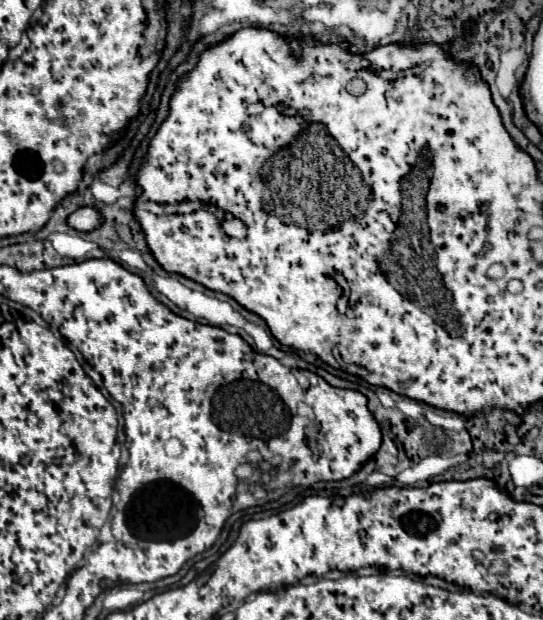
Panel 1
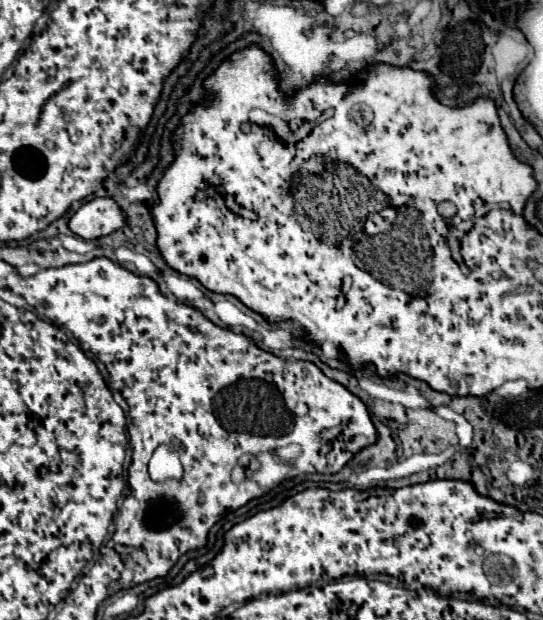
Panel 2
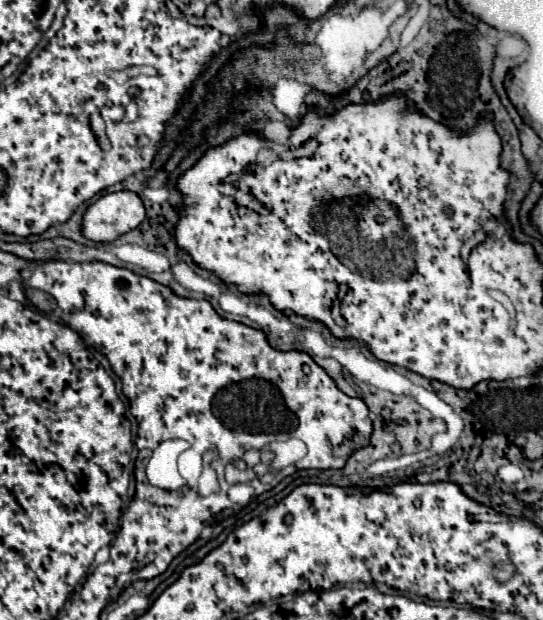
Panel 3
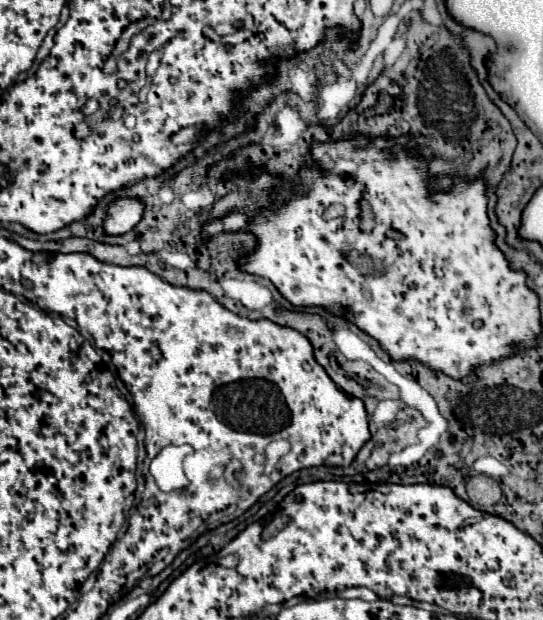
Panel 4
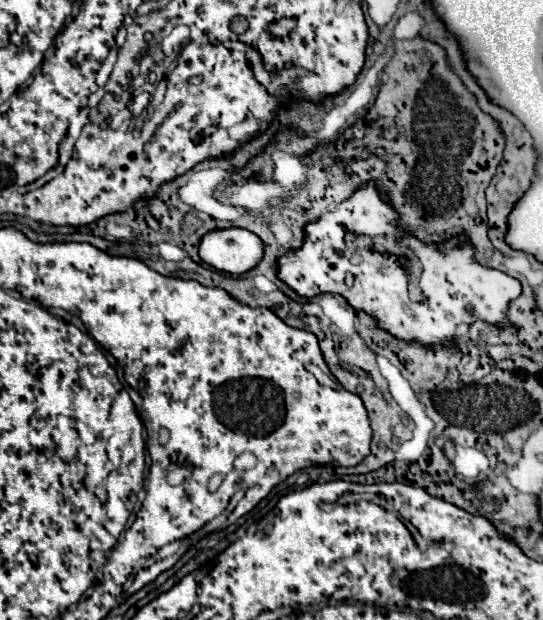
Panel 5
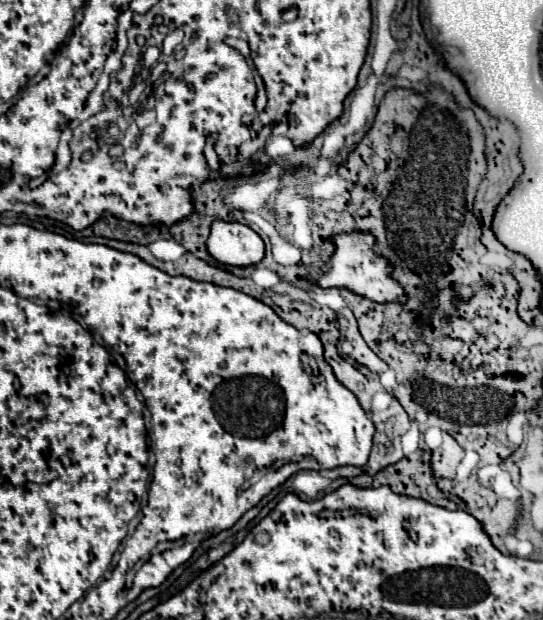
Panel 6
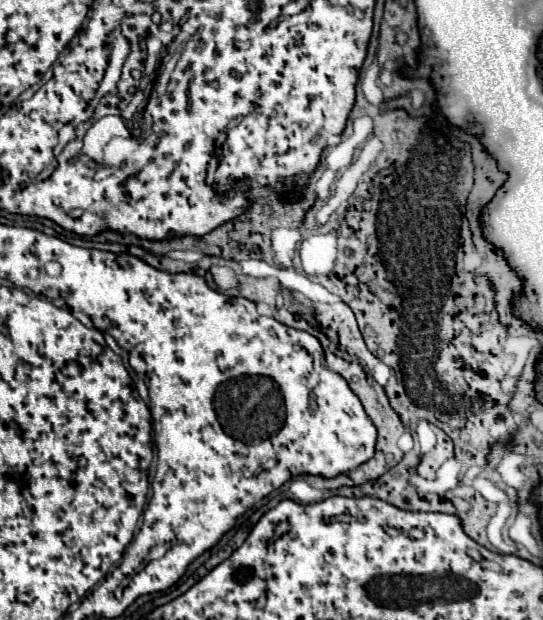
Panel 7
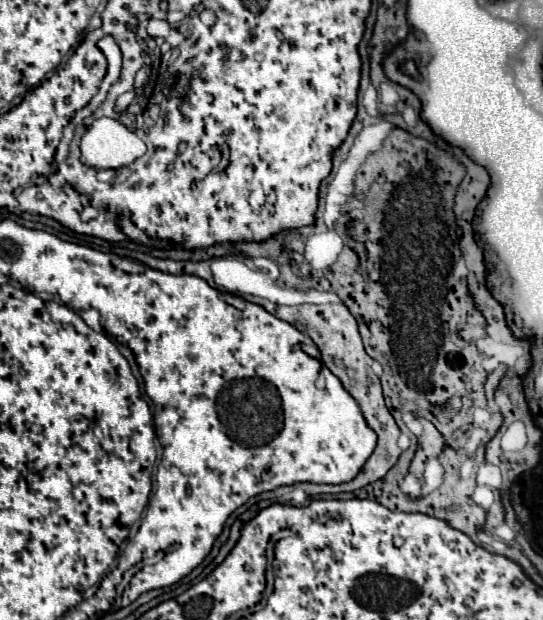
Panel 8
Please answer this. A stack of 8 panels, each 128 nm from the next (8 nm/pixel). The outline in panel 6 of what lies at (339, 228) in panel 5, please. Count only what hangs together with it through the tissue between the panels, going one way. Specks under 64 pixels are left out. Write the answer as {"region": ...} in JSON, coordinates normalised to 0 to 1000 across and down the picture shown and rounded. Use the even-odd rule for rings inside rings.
{"region":[[[645,374],[645,377],[622,377],[611,387],[619,394],[619,406],[611,413],[611,419],[604,423],[600,435],[593,439],[593,448],[586,452],[586,461],[593,465],[608,465],[608,461],[622,461],[622,465],[641,465],[670,481],[681,481],[689,487],[748,487],[748,474],[740,468],[740,461],[711,445],[722,439],[722,432],[715,426],[707,426],[707,416],[692,413],[689,400],[689,384],[681,377],[663,377],[663,374]]]}

